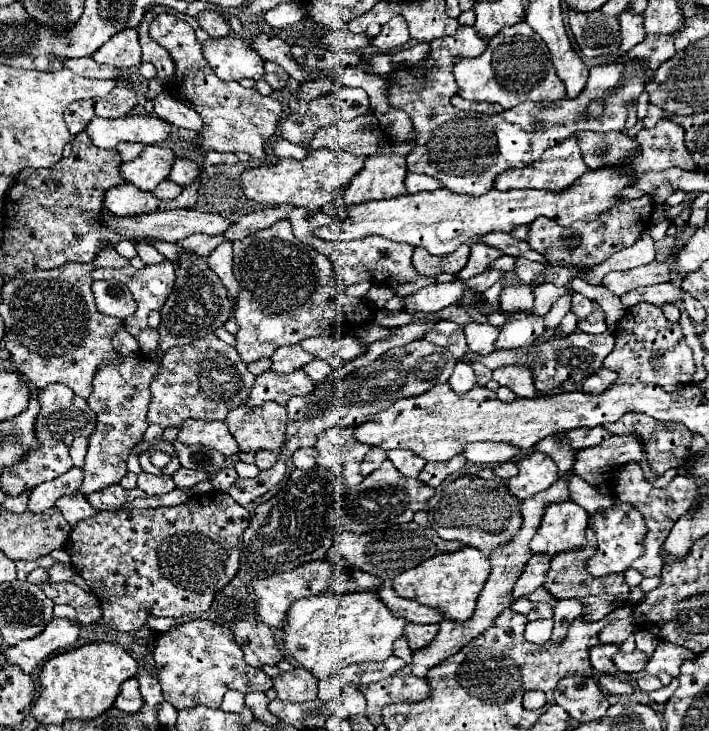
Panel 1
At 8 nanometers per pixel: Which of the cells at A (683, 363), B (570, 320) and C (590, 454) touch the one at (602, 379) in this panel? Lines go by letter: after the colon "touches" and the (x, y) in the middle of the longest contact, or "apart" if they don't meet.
A: touches (611, 370)
B: apart
C: apart

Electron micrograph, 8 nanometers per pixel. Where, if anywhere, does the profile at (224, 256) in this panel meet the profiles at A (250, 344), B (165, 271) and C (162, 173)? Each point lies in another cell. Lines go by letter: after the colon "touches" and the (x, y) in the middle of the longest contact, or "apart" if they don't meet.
A: touches (232, 271)
B: apart
C: apart

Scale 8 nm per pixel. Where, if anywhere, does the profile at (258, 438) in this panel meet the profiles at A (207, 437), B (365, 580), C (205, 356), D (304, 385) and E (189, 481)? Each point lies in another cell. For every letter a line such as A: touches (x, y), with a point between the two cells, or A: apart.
A: touches (231, 435)
B: apart
C: touches (233, 408)
D: touches (264, 402)
E: apart

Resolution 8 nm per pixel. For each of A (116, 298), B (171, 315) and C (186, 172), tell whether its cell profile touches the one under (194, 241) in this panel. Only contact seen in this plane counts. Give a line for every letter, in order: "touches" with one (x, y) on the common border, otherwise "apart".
A: apart
B: touches (193, 252)
C: apart

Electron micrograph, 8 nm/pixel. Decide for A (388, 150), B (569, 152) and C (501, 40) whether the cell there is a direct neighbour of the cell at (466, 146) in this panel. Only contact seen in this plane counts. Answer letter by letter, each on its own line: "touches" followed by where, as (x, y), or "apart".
A: touches (407, 155)
B: touches (531, 162)
C: touches (460, 60)

